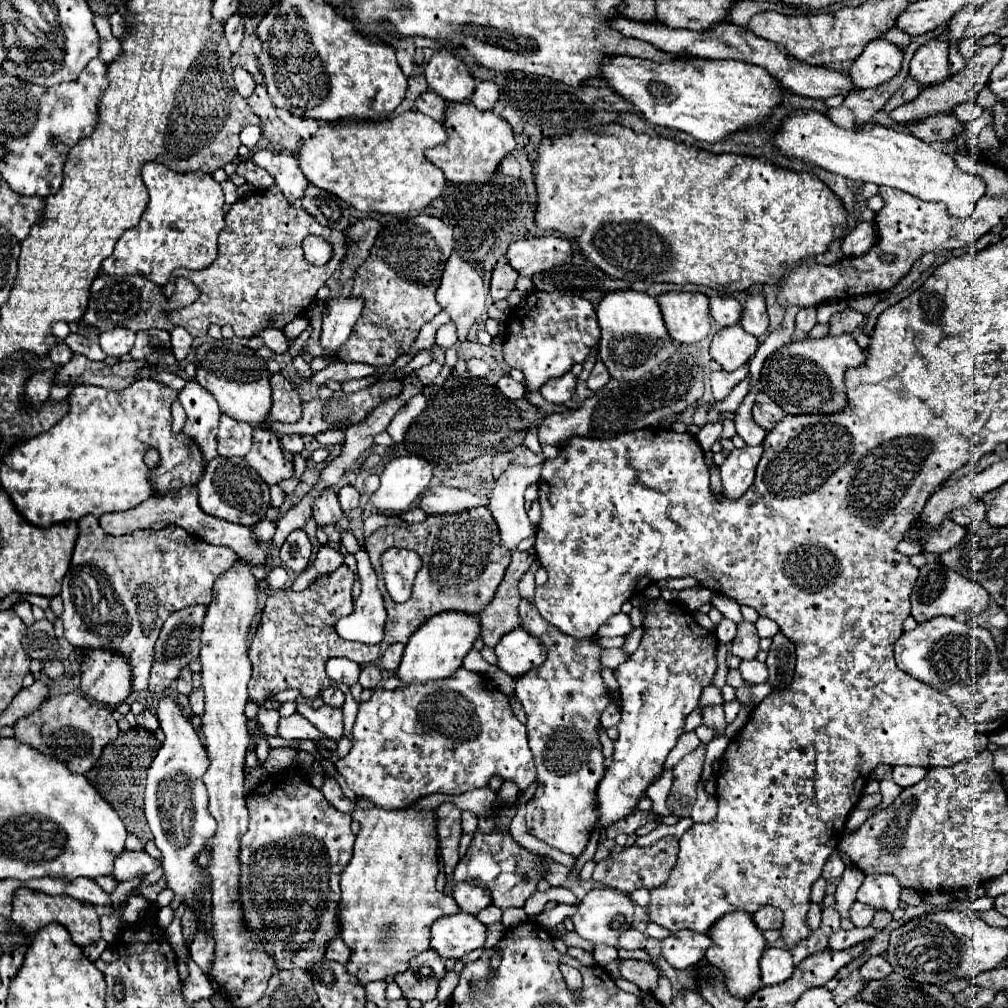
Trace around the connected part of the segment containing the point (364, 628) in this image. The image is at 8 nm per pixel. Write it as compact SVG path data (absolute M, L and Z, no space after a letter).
M366 550L356 552L356 564L362 592L354 600L354 612L336 622L336 632L344 640L380 644L386 622L386 610L382 594L378 590L378 578Z

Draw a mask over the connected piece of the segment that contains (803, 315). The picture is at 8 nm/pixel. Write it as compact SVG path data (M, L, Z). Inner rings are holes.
M804 308L796 314L796 330L808 334L816 324L816 308Z

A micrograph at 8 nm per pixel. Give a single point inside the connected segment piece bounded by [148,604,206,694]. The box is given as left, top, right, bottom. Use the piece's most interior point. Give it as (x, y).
(178, 645)

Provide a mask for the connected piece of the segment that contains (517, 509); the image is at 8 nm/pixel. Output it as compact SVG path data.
M508 466L506 472L496 480L494 488L492 488L492 498L488 502L488 508L498 524L500 530L500 546L504 546L506 550L516 550L516 546L534 534L534 528L526 516L526 508L524 508L524 490L528 484L534 484L540 480L540 470L542 466Z

